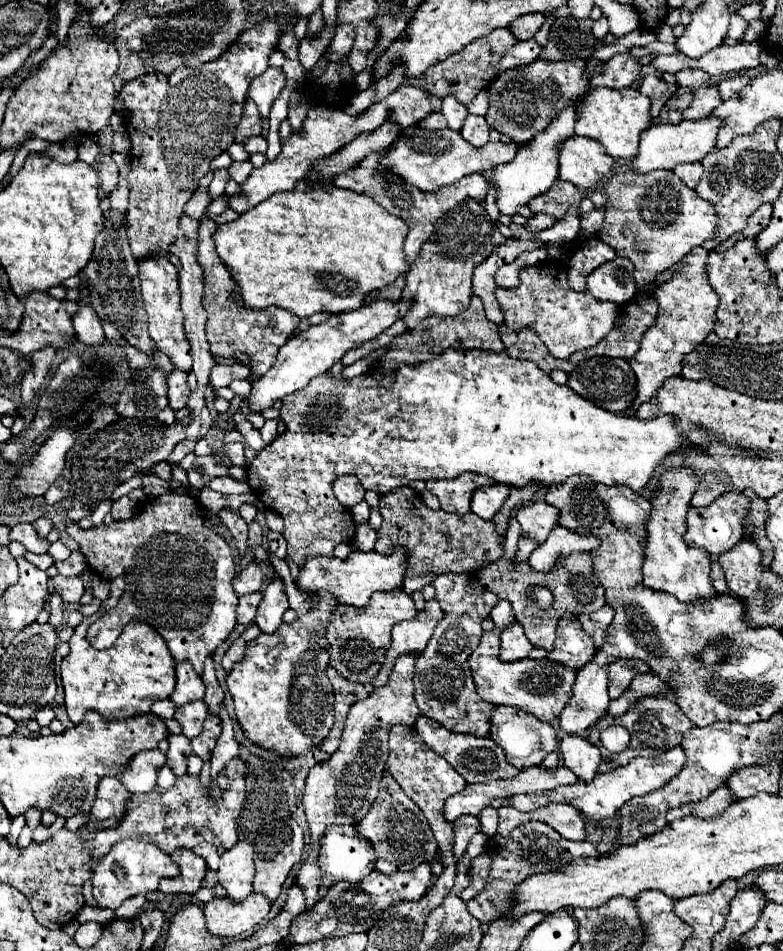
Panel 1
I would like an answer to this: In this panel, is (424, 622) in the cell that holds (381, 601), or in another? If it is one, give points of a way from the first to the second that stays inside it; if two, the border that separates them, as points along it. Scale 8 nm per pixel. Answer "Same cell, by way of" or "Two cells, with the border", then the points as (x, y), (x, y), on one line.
Two cells, with the border (385, 664), (386, 650), (388, 650), (391, 644), (393, 627), (400, 622), (413, 620), (416, 614), (418, 614), (418, 610)

